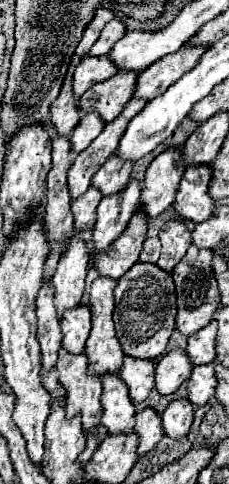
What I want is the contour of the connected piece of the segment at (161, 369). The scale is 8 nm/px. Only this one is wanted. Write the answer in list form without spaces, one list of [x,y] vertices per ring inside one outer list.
[[[174,349],[168,355],[164,355],[156,365],[156,385],[154,389],[162,395],[174,393],[192,373],[192,365],[188,361],[186,351]]]

